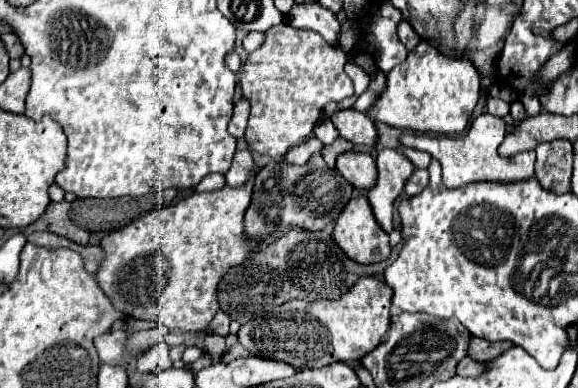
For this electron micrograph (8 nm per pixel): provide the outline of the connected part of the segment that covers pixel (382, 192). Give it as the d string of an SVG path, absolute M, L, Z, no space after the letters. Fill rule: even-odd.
M386 148L378 152L376 166L378 166L378 182L368 192L368 200L378 224L390 234L394 202L402 194L408 178L412 176L414 164L400 150Z

